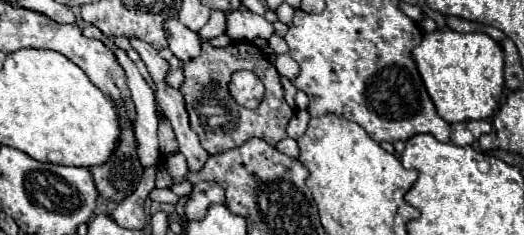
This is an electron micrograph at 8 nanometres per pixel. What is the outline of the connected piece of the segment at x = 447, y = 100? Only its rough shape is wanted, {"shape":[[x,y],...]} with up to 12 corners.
{"shape":[[435,30],[413,52],[447,122],[487,120],[503,94],[503,48]]}

